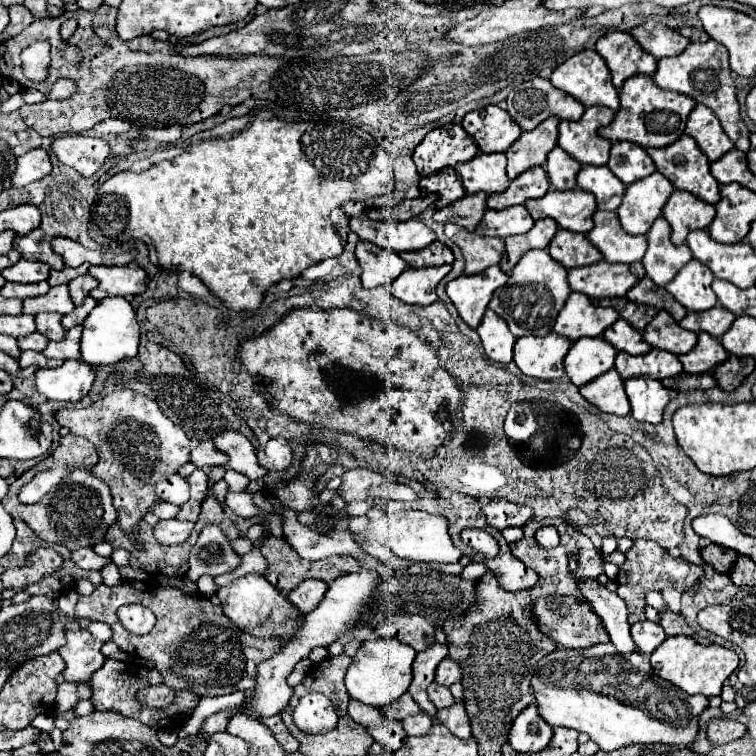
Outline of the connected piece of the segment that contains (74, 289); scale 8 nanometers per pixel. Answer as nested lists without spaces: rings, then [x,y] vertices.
[[[82,275],[82,277],[74,279],[74,281],[70,281],[70,283],[68,283],[68,289],[70,289],[70,297],[72,297],[74,305],[76,305],[76,307],[82,305],[82,301],[88,297],[88,293],[90,293],[94,287],[98,287],[98,281],[96,281],[94,277],[90,277],[90,275]]]

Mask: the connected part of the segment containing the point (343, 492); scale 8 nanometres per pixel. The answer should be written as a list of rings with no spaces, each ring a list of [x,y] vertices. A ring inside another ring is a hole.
[[[350,469],[342,475],[342,485],[338,487],[338,495],[344,501],[356,501],[366,499],[370,489],[370,473],[368,469]]]

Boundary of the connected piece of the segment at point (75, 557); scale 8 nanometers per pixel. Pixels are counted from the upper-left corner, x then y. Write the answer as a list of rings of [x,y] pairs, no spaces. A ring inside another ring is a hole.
[[[82,547],[82,549],[74,551],[74,553],[72,553],[72,561],[74,561],[78,567],[82,567],[82,569],[96,569],[96,571],[100,571],[100,569],[108,563],[108,559],[96,555],[92,547]]]

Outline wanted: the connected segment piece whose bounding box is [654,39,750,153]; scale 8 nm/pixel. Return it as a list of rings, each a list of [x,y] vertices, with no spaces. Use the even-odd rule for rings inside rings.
[[[708,39],[704,43],[690,43],[680,55],[660,59],[658,71],[654,73],[654,81],[662,89],[684,93],[684,95],[696,99],[698,103],[708,105],[720,119],[722,129],[734,141],[734,145],[744,153],[748,151],[750,133],[746,129],[746,123],[740,117],[740,105],[736,101],[736,89],[734,89],[730,65],[728,65],[728,49],[724,49],[720,43],[716,43],[712,39]]]

